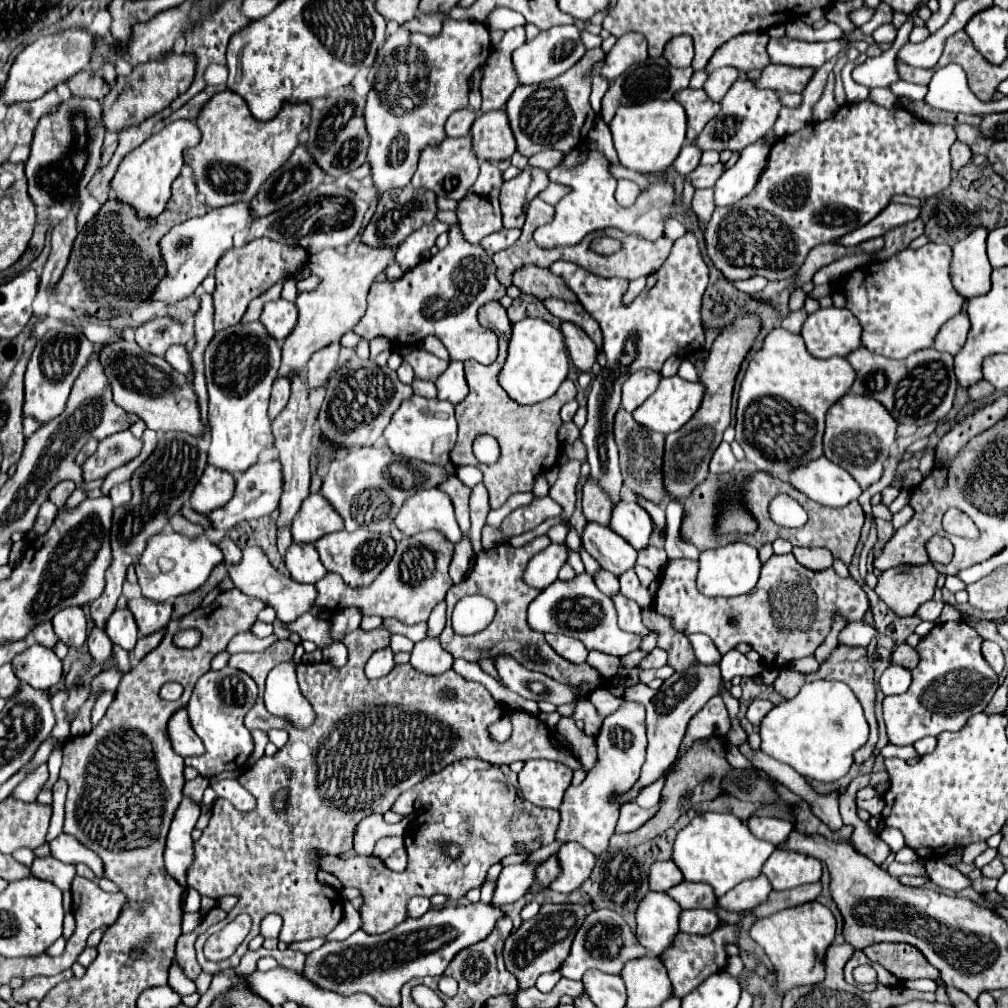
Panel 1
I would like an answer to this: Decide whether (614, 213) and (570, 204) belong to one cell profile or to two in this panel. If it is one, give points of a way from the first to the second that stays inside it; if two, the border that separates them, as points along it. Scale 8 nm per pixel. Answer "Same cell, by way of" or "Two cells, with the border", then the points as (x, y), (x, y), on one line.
Same cell, by way of (569, 206)

